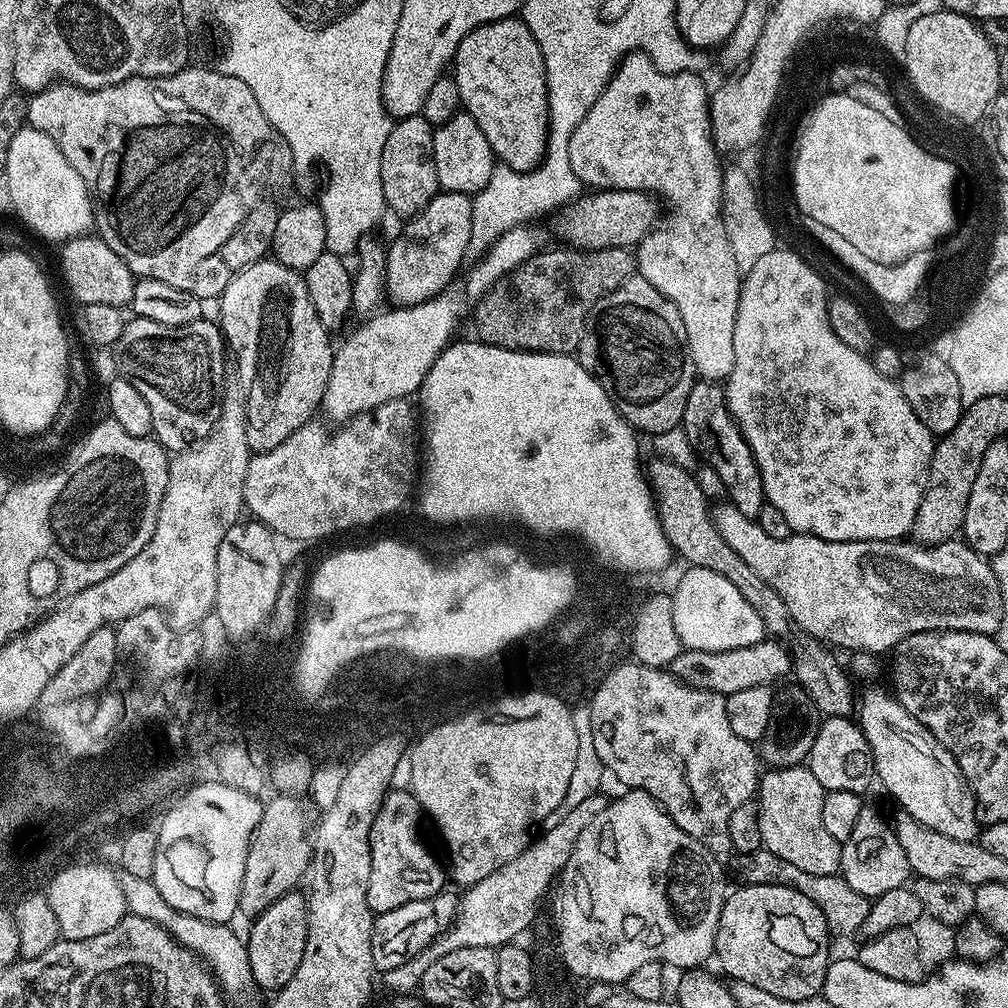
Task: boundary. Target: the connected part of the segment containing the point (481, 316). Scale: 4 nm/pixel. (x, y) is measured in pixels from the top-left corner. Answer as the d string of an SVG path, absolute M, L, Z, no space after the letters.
M571 246L549 247L531 256L525 264L519 264L510 274L503 276L479 300L475 301L475 335L486 344L504 348L508 352L553 352L559 356L575 353L584 333L584 323L598 298L613 292L634 272L634 256L627 248L603 248L586 250Z

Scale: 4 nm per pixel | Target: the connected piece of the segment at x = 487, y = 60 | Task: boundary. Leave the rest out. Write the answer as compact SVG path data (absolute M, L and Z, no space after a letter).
M523 19L495 20L466 34L456 51L455 68L454 79L463 111L469 112L482 134L486 134L492 155L511 168L535 168L548 147L548 87L542 50L538 50L538 42L534 42L534 34L530 34Z

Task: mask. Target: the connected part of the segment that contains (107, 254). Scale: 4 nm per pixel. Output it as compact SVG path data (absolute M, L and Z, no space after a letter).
M96 234L74 237L67 240L59 249L60 272L77 300L77 305L97 304L98 306L114 306L127 309L134 298L134 286L137 277L133 276L130 266L122 262L122 258L114 251L108 241Z

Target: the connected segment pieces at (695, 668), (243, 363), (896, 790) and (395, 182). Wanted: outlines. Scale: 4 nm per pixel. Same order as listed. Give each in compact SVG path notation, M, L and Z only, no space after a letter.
M765 638L754 646L738 646L738 650L682 650L678 658L674 658L670 671L686 684L717 692L726 698L738 690L750 690L750 686L775 685L779 676L788 676L793 671L793 665L788 649L780 640Z
M265 258L243 268L218 297L219 304L218 323L227 347L240 348L236 368L240 371L239 383L246 393L244 405L248 419L246 438L249 449L253 453L269 452L274 450L274 446L282 446L282 442L286 442L294 430L309 423L320 408L320 399L324 397L326 382L330 378L334 351L334 344L328 341L329 329L324 328L322 322L318 322L318 314L314 314L303 275L282 266L282 262L274 258Z
M872 688L858 700L858 723L872 748L875 779L879 783L881 780L885 790L900 803L899 807L908 812L910 818L922 822L922 826L938 830L938 834L946 834L946 838L958 838L958 842L975 841L979 837L982 825L976 819L976 800L972 791L968 789L958 762L950 754L950 750L946 750L946 746L942 746L942 742L938 742L938 738L930 734L927 726L918 722L918 718L911 716L900 705L895 695L885 692L880 688Z
M423 115L406 116L397 119L392 125L390 134L386 138L386 146L382 146L382 194L389 213L397 212L403 218L418 215L428 203L441 191L438 174L434 170L434 146L432 133L434 125L425 120Z

